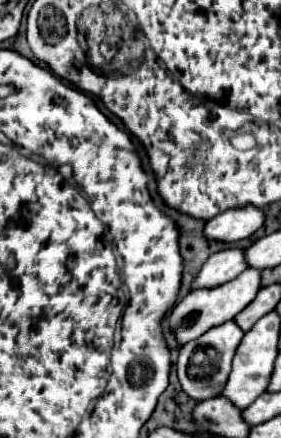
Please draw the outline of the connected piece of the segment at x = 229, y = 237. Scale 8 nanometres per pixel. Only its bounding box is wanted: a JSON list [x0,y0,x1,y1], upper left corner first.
[206,205,264,241]

